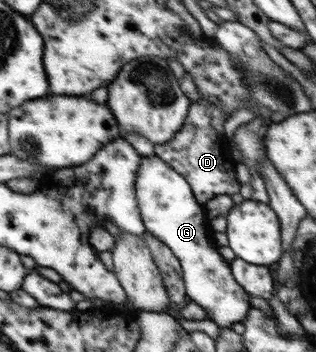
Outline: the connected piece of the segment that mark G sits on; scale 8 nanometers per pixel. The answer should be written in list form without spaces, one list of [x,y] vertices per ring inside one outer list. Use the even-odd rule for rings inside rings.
[[[154,154],[144,156],[141,160],[134,188],[145,230],[169,246],[179,258],[188,298],[202,306],[208,314],[206,318],[213,320],[222,328],[226,326],[226,329],[231,329],[234,322],[242,323],[252,307],[249,293],[236,282],[230,270],[230,263],[220,255],[218,245],[214,242],[214,232],[209,224],[210,218],[206,216],[203,206],[196,201],[186,179]]]

